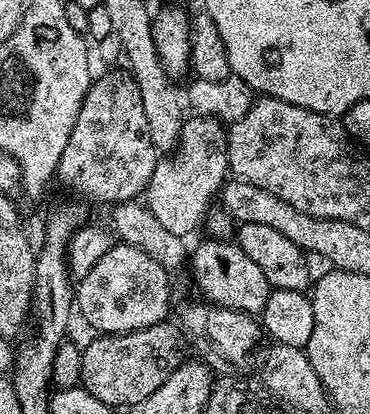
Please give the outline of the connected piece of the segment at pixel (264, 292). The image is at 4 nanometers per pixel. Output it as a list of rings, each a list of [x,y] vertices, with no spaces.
[[[207,239],[190,253],[190,269],[198,288],[204,292],[203,300],[223,309],[233,309],[239,313],[263,314],[270,286],[266,275],[250,260],[250,255],[228,239]]]

